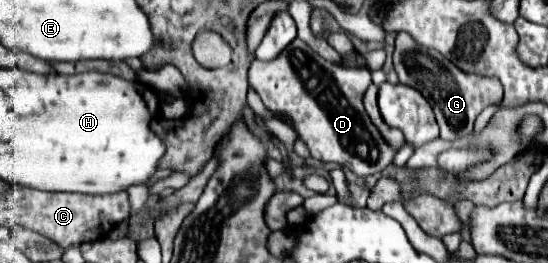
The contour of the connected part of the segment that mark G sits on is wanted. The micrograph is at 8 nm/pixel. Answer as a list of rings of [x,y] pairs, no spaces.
[[[407,32],[397,34],[393,62],[395,62],[399,82],[405,86],[417,88],[429,100],[429,104],[435,112],[437,124],[441,128],[443,140],[457,140],[457,138],[469,136],[477,114],[481,114],[483,108],[501,102],[501,98],[503,98],[503,88],[501,88],[499,80],[479,78],[475,74],[461,72],[455,64],[451,64],[437,50],[419,46]]]

